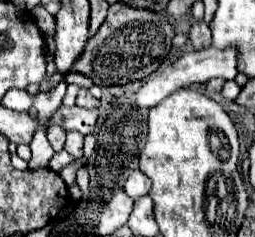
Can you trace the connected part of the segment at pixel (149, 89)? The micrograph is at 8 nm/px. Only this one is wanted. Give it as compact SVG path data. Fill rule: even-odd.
M207 46L203 50L185 52L179 60L175 60L163 72L155 72L155 74L145 78L145 84L135 92L135 104L139 108L153 108L153 106L163 102L169 94L173 94L179 88L187 88L191 84L205 84L211 78L233 80L235 74L237 74L237 60L239 60L239 54L237 54L235 46L229 46L227 50L219 50L215 46Z

